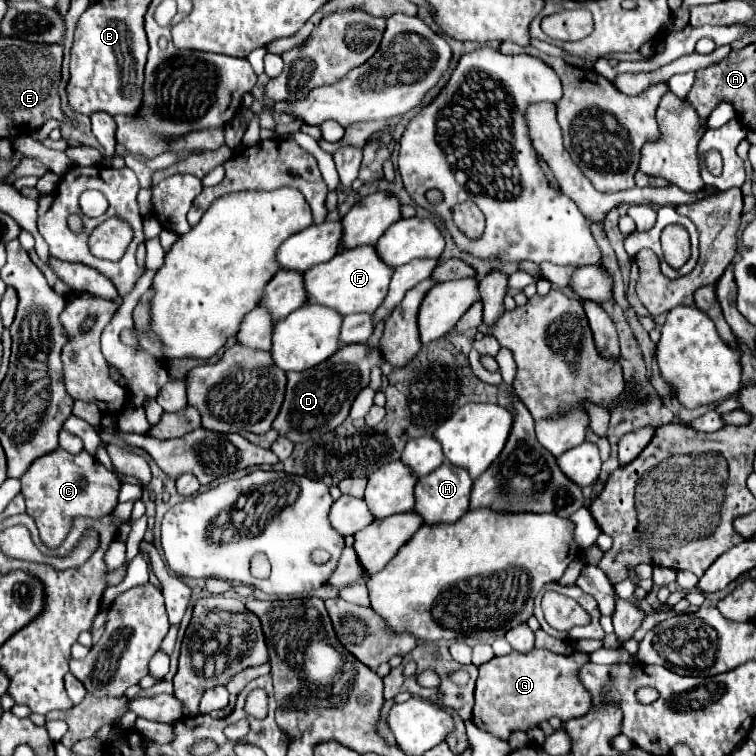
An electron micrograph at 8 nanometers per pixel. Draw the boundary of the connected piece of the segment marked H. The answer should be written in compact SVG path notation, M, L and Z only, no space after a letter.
M444 462L440 468L422 476L416 484L416 506L414 510L424 518L424 524L440 524L440 522L454 522L468 512L470 504L470 490L472 478L464 468L456 468L450 462Z

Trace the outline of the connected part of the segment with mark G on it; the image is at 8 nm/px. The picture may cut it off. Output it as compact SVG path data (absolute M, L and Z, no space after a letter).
M534 648L532 652L520 654L512 652L502 658L492 658L490 662L482 664L482 674L476 680L476 704L474 704L474 724L480 730L486 730L502 740L508 740L512 732L516 730L528 730L552 716L558 716L562 722L568 722L570 718L578 718L586 712L590 712L590 692L582 686L578 678L578 670L588 662L588 654L574 652L570 656L560 656L548 650Z

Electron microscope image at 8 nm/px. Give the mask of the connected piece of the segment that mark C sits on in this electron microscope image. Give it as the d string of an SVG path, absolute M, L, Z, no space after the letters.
M62 448L34 460L32 468L20 478L26 512L36 520L40 538L48 548L58 548L70 530L74 516L104 516L118 504L120 480L114 472L106 470L86 450L70 454Z

